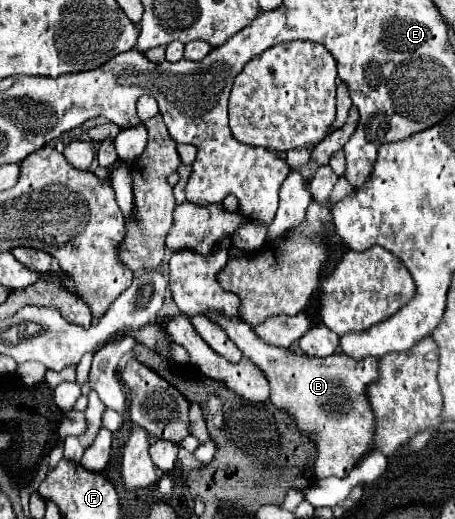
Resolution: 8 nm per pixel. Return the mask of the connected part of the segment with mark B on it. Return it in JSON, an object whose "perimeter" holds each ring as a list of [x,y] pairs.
{"perimeter":[[[209,312],[207,316],[213,322],[221,324],[227,336],[239,346],[243,356],[265,372],[271,386],[269,400],[277,408],[287,410],[297,420],[301,432],[307,432],[309,438],[317,442],[315,478],[345,478],[369,452],[369,444],[373,442],[375,422],[369,402],[365,398],[365,384],[377,380],[377,360],[365,358],[357,362],[343,354],[333,354],[329,358],[309,358],[303,352],[291,352],[265,344],[243,320],[227,320],[223,316],[217,316],[215,312]]]}

